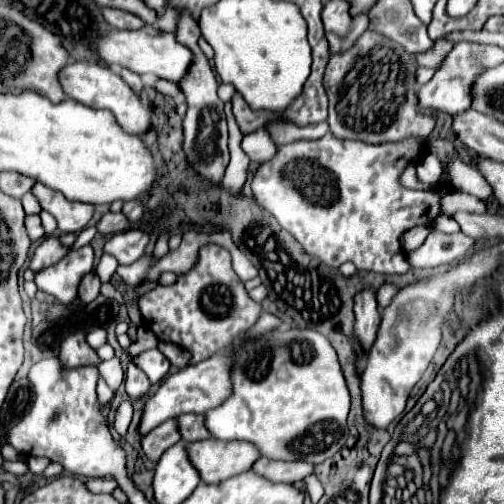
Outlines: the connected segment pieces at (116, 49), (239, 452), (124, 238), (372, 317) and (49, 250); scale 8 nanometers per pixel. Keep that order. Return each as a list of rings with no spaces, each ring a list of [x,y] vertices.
[[[145,25],[137,31],[113,31],[111,35],[101,39],[101,45],[97,49],[99,49],[97,51],[99,57],[109,65],[117,63],[139,75],[149,73],[149,75],[155,75],[159,79],[167,79],[173,83],[179,83],[189,73],[189,67],[193,63],[193,51],[181,45],[175,33],[165,33],[153,25]]]
[[[205,439],[187,443],[187,451],[203,483],[221,483],[251,469],[251,465],[261,457],[259,449],[249,441]]]
[[[129,229],[123,233],[113,235],[105,243],[105,253],[113,255],[119,265],[131,265],[145,253],[145,247],[149,243],[149,233],[141,229]]]
[[[365,287],[355,295],[355,333],[363,349],[369,349],[369,345],[375,339],[377,327],[379,327],[379,305],[375,299],[375,289]]]
[[[47,237],[47,239],[43,239],[41,245],[35,249],[35,253],[33,253],[33,257],[31,257],[31,263],[29,263],[29,269],[37,273],[39,269],[57,263],[65,253],[67,253],[67,247],[63,247],[57,237]]]

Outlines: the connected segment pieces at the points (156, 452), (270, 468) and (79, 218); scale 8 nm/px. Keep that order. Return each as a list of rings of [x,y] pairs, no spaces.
[[[169,419],[169,421],[161,423],[159,427],[155,427],[153,431],[149,431],[147,435],[143,435],[143,439],[141,439],[143,453],[151,461],[159,461],[163,451],[167,451],[179,439],[181,439],[181,435],[179,435],[179,427],[177,427],[177,419]]]
[[[261,457],[253,465],[255,473],[261,473],[263,477],[269,477],[269,481],[281,481],[281,483],[301,483],[305,477],[315,473],[315,465],[307,461],[273,461],[267,457]]]
[[[35,183],[31,193],[37,197],[39,205],[57,219],[57,229],[61,233],[79,233],[93,217],[93,205],[69,201],[63,193],[53,191],[43,183]]]

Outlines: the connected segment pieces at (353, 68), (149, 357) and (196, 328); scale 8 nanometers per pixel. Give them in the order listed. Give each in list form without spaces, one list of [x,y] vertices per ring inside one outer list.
[[[367,29],[349,53],[331,55],[323,83],[329,97],[329,133],[339,139],[385,143],[413,135],[429,137],[435,129],[435,115],[417,111],[417,65],[413,57],[403,45],[381,33]]]
[[[151,349],[151,351],[143,351],[139,355],[135,355],[133,359],[133,365],[137,365],[153,385],[157,385],[161,379],[167,377],[169,373],[169,361],[165,359],[165,355],[159,353],[159,349]]]
[[[213,243],[203,245],[203,251],[199,253],[195,267],[185,274],[178,274],[175,284],[157,285],[149,293],[145,293],[139,299],[139,309],[141,309],[143,319],[153,321],[153,323],[147,323],[147,327],[157,335],[157,339],[171,341],[171,343],[175,343],[175,345],[179,345],[191,353],[189,365],[195,365],[195,363],[219,353],[221,349],[225,349],[225,345],[229,345],[235,337],[243,335],[249,327],[253,327],[261,315],[261,303],[257,303],[249,297],[243,281],[231,269],[229,253],[223,251],[219,245],[213,245]]]

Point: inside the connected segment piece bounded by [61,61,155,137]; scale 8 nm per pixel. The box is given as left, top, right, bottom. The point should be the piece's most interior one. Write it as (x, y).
(98, 86)

